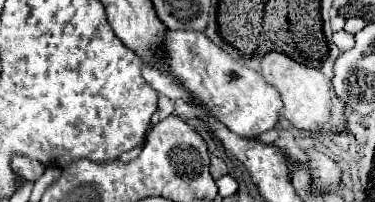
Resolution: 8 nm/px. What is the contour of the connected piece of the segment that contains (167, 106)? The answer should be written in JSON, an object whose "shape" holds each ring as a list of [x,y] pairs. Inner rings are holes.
{"shape":[[[159,95],[159,101],[157,101],[157,105],[159,105],[159,109],[155,111],[155,115],[153,115],[153,119],[151,119],[151,125],[159,123],[161,119],[169,117],[169,115],[175,111],[175,107],[173,107],[173,101],[171,101],[171,99],[167,99],[165,95]]]}

